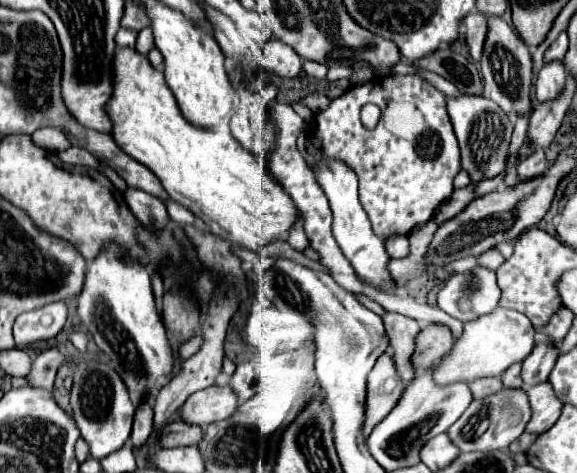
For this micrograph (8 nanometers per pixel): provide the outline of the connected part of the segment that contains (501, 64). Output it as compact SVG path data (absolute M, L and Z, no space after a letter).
M489 17L489 35L487 35L487 41L483 47L481 75L483 75L485 87L489 91L489 97L505 113L515 113L517 117L533 113L533 109L535 109L535 105L531 101L533 57L529 53L529 47L517 35L517 31L513 31L501 17Z

